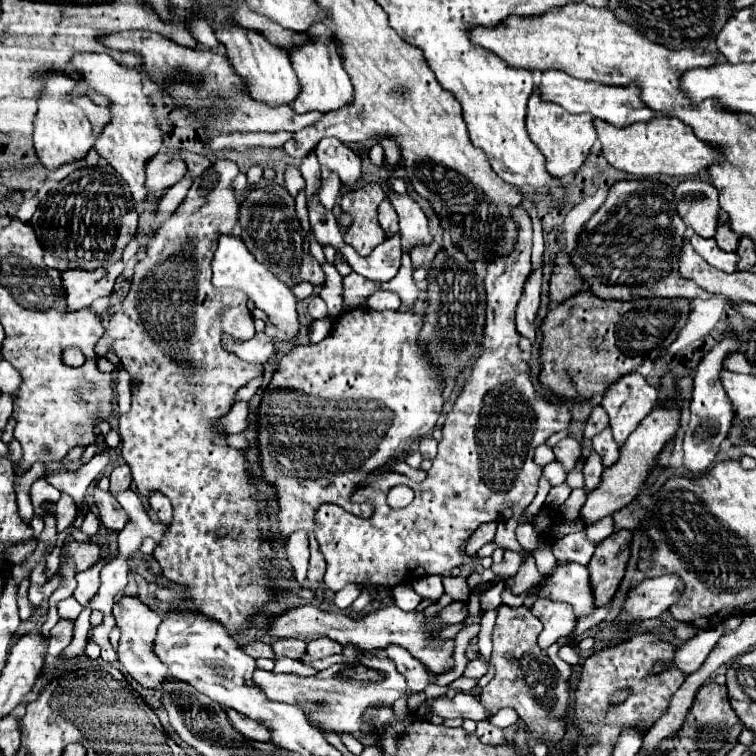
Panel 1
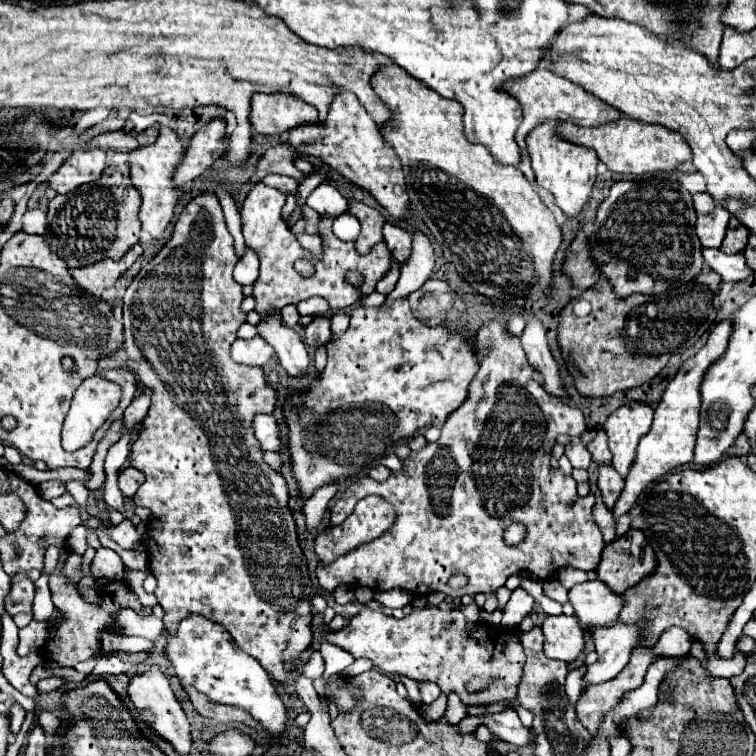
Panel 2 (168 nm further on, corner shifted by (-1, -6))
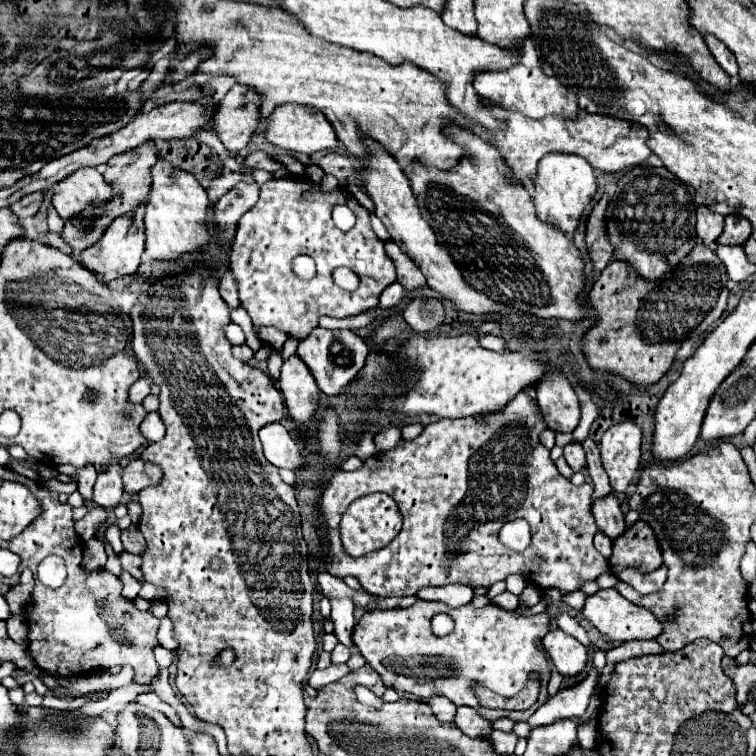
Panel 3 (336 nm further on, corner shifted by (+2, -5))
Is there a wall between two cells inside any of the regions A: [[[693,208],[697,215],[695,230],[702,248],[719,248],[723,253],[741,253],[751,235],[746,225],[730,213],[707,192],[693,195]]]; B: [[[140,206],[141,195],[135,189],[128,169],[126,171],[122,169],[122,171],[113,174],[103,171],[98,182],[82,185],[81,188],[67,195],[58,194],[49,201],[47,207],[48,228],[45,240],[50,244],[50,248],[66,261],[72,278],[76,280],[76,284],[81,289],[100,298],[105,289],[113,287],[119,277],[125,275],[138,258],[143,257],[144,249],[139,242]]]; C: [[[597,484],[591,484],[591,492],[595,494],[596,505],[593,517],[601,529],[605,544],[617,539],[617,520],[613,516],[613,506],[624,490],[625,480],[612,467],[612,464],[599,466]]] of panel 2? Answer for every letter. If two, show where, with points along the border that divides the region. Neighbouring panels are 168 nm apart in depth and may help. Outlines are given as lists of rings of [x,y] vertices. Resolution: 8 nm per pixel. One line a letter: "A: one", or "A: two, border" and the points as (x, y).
A: two, border (730, 216), (725, 235), (719, 247)
B: two, border (138, 242), (118, 259), (102, 259), (90, 264), (81, 264), (71, 270)
C: two, border (597, 484), (603, 504), (612, 512)

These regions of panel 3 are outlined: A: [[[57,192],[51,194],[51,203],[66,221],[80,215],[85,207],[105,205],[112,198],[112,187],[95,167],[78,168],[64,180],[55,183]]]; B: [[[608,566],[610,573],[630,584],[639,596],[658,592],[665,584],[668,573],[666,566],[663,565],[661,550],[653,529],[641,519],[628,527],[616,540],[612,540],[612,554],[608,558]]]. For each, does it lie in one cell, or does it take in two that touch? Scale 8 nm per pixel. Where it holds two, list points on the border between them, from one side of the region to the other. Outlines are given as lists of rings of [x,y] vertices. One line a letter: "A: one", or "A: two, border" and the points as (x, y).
A: one
B: two, border (662, 565), (646, 573), (635, 568), (626, 568), (616, 575)

